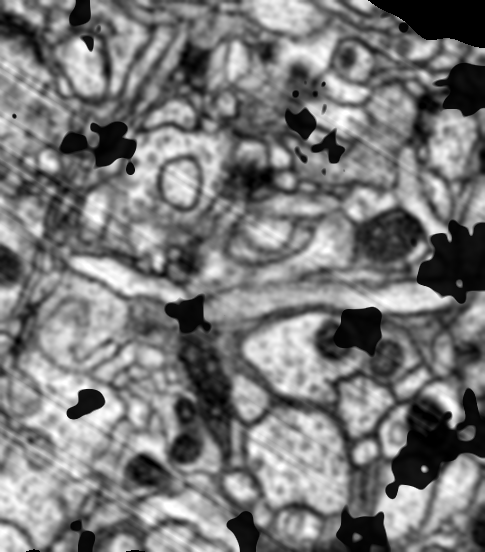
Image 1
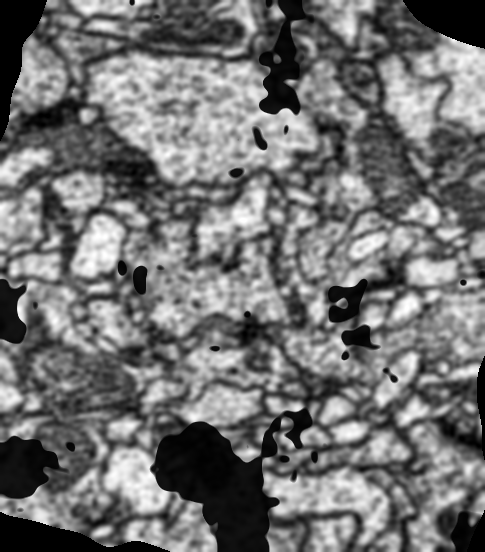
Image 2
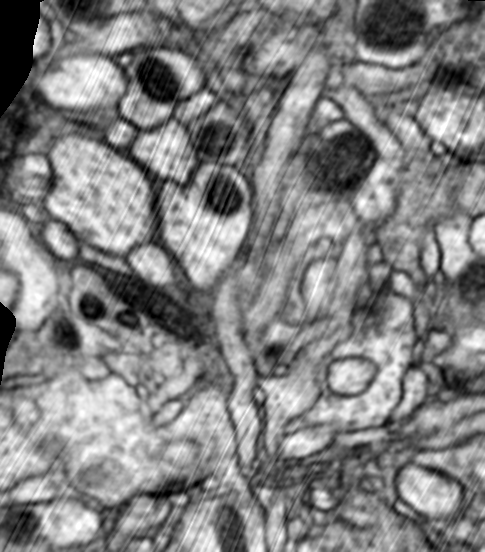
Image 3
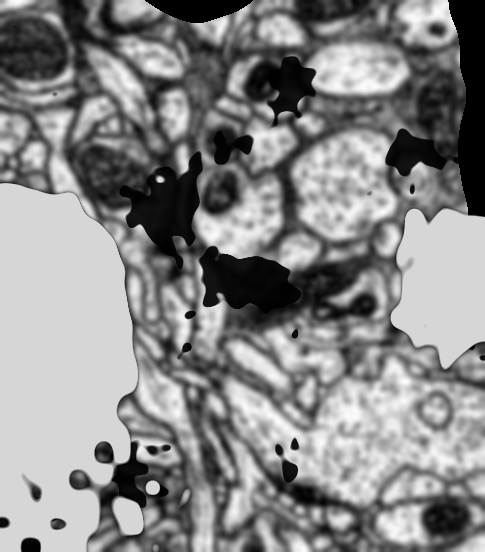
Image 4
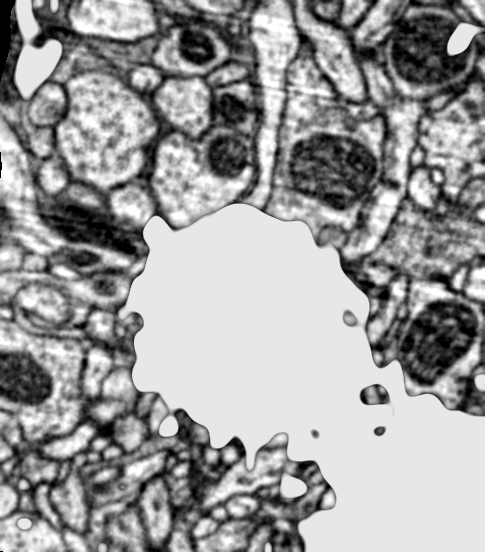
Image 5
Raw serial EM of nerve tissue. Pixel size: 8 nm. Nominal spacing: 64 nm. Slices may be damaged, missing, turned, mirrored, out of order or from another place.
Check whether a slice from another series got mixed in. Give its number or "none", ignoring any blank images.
2

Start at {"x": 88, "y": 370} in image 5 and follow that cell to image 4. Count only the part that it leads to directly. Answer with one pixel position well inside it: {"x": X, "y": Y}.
{"x": 306, "y": 393}

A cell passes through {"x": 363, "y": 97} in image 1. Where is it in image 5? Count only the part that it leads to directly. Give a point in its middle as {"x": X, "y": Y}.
{"x": 455, "y": 281}

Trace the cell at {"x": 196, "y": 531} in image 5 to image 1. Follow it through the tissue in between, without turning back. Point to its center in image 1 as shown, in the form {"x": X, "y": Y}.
{"x": 12, "y": 176}

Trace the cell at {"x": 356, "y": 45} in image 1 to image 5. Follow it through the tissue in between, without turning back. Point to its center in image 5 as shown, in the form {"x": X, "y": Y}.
{"x": 480, "y": 284}

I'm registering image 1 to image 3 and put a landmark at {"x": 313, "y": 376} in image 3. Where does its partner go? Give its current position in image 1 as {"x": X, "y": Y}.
{"x": 174, "y": 221}

